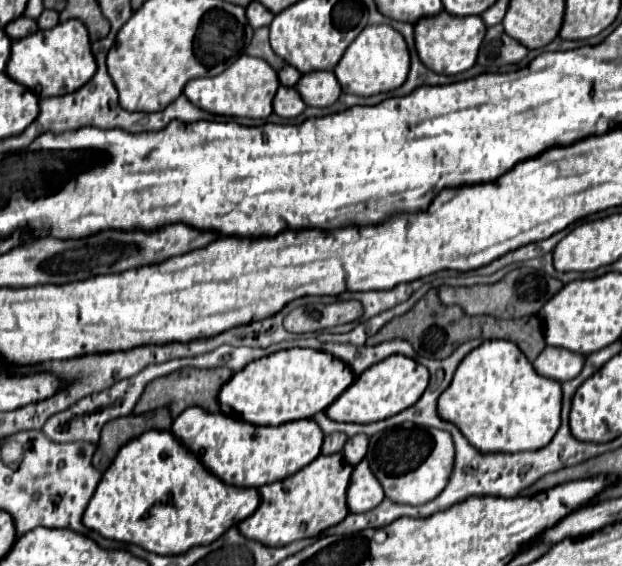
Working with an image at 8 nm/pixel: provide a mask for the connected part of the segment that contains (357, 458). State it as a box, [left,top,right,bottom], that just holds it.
[342,435,368,465]

